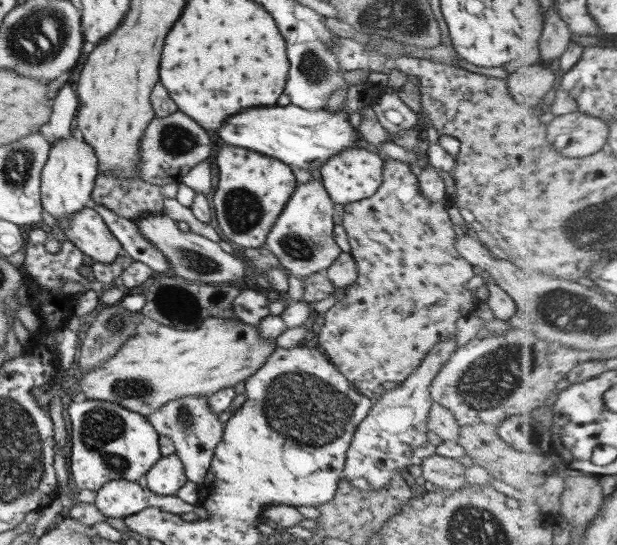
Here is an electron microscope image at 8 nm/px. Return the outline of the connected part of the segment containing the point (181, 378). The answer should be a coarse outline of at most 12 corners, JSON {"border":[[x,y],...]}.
{"border":[[134,312],[136,334],[78,398],[146,416],[208,397],[278,348],[240,319],[194,331]]}

